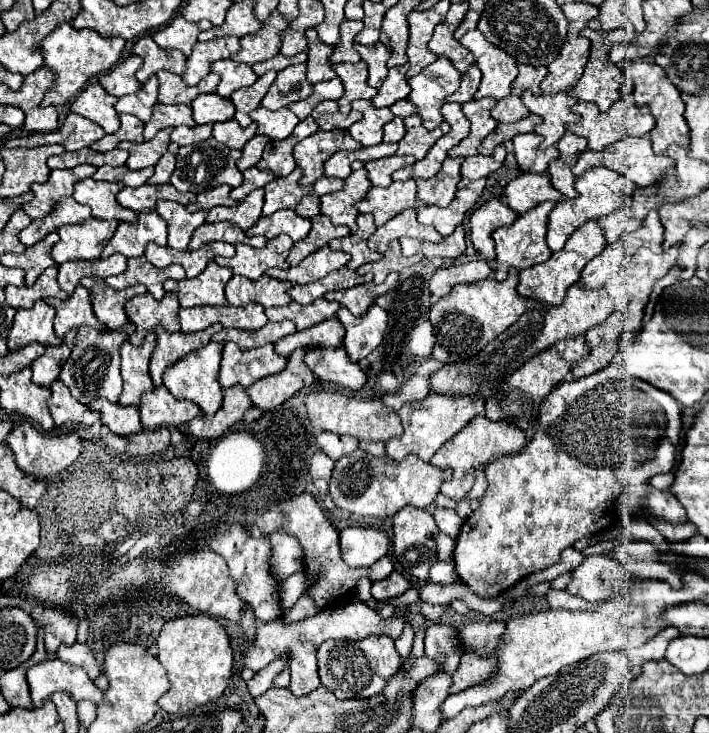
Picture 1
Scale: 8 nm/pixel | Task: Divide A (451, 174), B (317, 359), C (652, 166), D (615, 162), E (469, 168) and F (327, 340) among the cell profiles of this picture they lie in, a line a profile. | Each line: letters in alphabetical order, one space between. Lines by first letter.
A
B
C D
E
F

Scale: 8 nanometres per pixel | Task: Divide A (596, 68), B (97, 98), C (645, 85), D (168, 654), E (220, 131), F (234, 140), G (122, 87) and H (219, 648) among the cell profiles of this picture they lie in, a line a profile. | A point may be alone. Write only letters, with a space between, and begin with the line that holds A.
A
B
C
D H
E F
G

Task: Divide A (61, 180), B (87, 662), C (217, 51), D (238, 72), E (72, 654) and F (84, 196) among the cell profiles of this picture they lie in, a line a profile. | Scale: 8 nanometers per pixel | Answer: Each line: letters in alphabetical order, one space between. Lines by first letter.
A
B E
C
D
F

